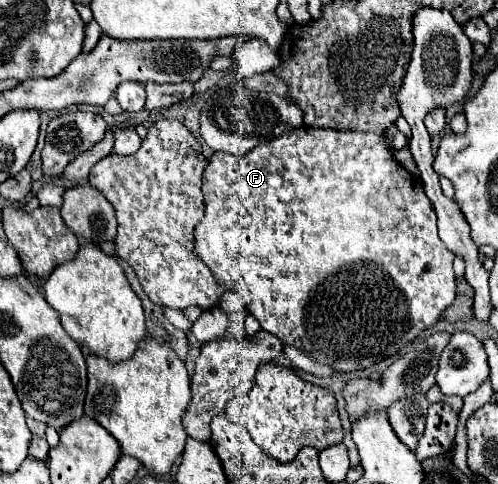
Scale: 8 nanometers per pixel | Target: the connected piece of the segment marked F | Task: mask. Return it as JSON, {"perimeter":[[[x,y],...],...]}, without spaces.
{"perimeter":[[[302,127],[286,131],[286,135],[280,135],[270,143],[262,143],[262,147],[254,147],[254,151],[250,151],[250,155],[246,157],[234,157],[230,153],[214,153],[204,169],[202,193],[206,213],[204,219],[194,229],[194,251],[198,253],[198,257],[214,273],[218,283],[222,283],[228,291],[234,291],[242,297],[244,305],[258,319],[264,331],[282,339],[284,345],[296,347],[316,363],[330,365],[334,371],[352,373],[368,369],[374,363],[380,363],[382,359],[396,355],[410,341],[414,341],[424,329],[432,327],[440,319],[442,311],[456,297],[456,283],[452,269],[452,261],[456,255],[438,237],[434,207],[424,193],[424,183],[418,175],[404,169],[392,157],[382,137],[376,133]]]}

